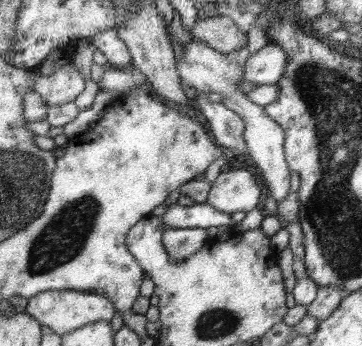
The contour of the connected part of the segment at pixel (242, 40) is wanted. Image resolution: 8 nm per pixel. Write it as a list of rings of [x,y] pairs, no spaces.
[[[227,16],[207,17],[194,22],[191,35],[195,41],[208,43],[222,53],[231,53],[236,50],[246,50],[248,37],[238,29],[237,24]]]

